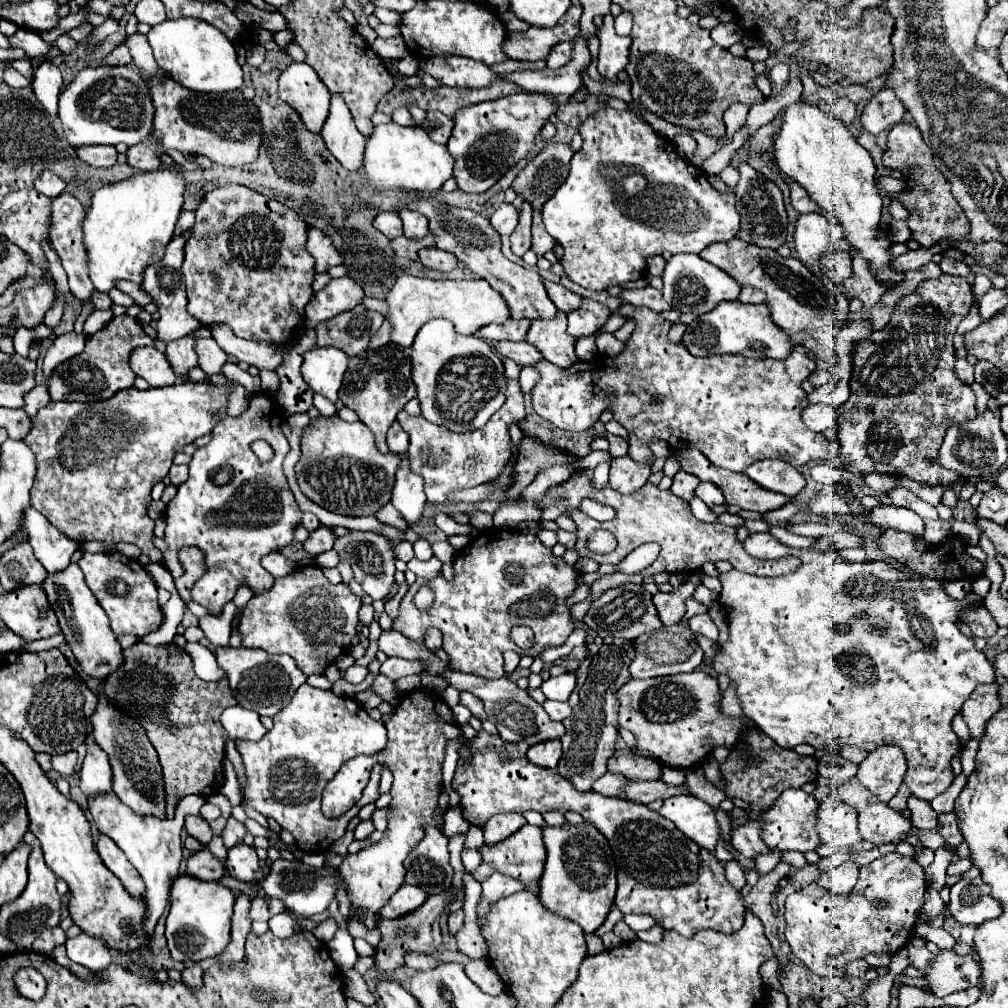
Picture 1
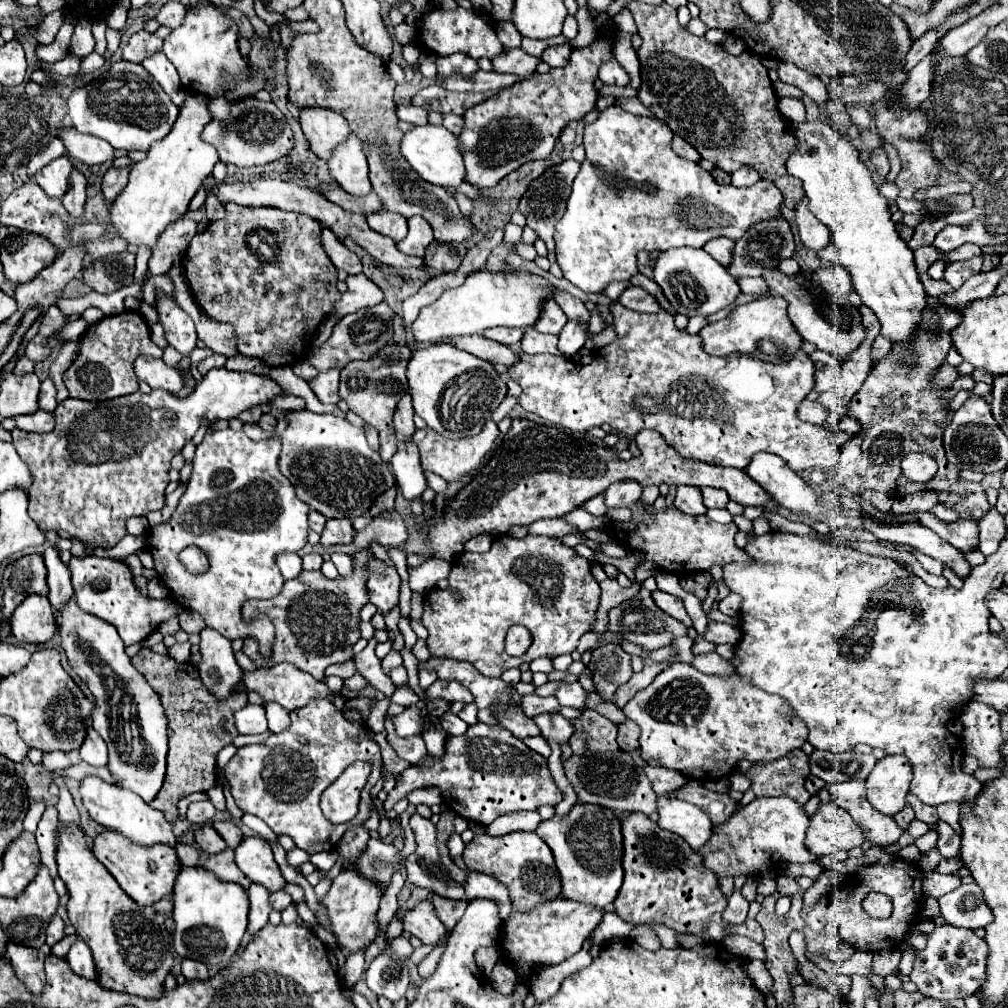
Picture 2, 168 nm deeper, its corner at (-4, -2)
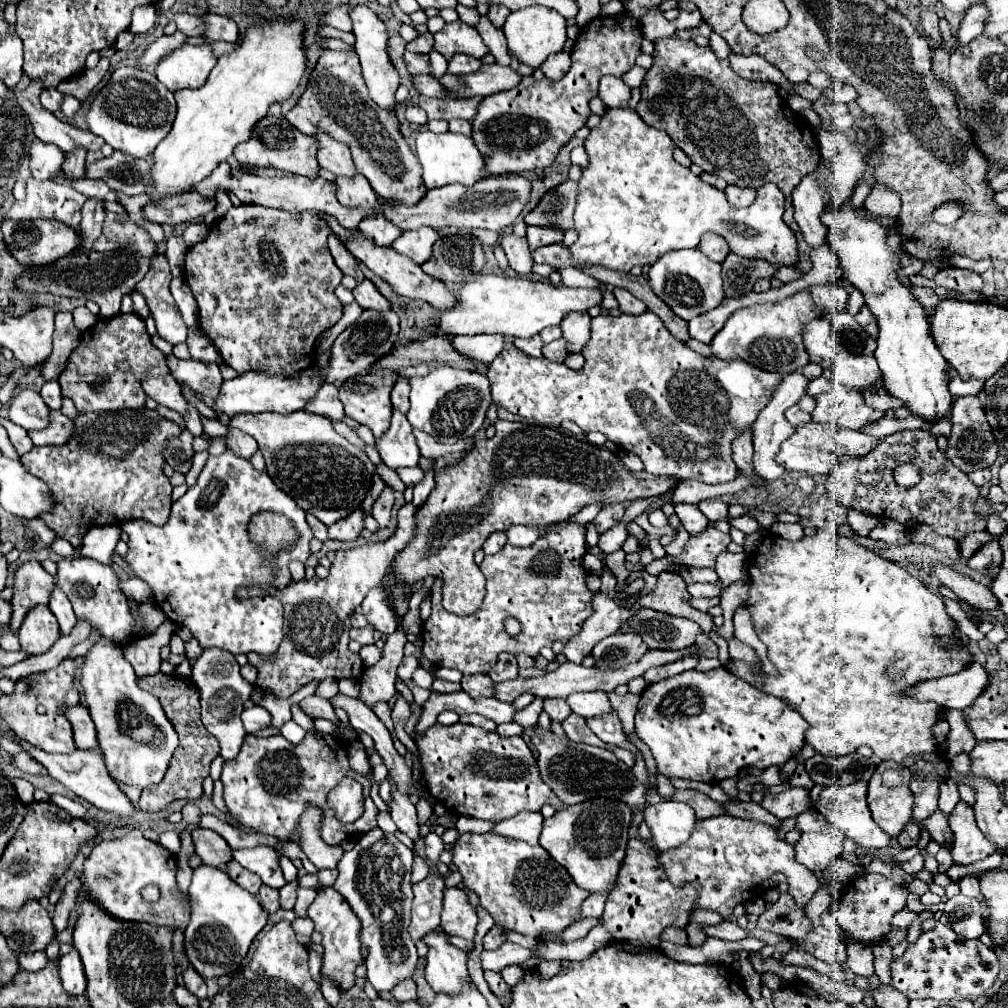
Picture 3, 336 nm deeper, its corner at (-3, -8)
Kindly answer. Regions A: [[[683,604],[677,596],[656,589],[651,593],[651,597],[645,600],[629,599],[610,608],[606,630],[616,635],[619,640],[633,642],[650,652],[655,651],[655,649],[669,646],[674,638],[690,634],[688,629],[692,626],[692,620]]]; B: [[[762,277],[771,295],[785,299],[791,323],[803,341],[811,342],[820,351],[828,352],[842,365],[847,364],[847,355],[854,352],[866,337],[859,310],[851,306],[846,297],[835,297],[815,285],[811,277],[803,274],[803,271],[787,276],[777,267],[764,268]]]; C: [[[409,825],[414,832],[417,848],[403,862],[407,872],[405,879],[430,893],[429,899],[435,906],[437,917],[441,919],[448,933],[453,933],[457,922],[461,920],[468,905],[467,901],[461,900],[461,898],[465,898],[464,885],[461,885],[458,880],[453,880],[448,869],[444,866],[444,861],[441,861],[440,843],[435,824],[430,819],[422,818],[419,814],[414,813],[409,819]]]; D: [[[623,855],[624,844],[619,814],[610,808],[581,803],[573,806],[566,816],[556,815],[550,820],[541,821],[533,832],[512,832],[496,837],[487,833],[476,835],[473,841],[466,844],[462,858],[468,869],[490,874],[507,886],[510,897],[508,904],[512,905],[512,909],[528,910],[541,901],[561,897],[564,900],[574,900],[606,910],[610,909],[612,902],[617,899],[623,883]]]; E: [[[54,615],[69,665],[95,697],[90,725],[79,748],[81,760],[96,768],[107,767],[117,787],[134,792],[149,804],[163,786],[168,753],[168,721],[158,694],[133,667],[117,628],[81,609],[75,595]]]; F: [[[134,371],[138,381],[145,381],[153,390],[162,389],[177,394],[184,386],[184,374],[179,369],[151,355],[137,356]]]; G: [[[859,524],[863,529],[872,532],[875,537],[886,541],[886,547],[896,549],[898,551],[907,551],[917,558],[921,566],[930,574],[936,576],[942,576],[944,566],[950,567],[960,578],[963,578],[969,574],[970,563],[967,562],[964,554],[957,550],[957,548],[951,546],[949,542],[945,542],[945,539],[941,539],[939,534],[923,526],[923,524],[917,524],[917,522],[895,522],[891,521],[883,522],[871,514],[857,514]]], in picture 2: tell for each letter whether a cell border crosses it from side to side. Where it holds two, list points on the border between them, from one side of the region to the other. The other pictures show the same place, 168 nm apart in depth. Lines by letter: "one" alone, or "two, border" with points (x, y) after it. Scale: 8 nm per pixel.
A: two, border (651, 596), (654, 603), (662, 611), (675, 617), (688, 628)
B: one
C: two, border (430, 895), (436, 894), (443, 898), (460, 900)
D: two, border (533, 831), (550, 849), (559, 876), (560, 896)
E: two, border (90, 724), (106, 745), (107, 766)
F: one
G: two, border (886, 541), (907, 543), (937, 559), (944, 565)

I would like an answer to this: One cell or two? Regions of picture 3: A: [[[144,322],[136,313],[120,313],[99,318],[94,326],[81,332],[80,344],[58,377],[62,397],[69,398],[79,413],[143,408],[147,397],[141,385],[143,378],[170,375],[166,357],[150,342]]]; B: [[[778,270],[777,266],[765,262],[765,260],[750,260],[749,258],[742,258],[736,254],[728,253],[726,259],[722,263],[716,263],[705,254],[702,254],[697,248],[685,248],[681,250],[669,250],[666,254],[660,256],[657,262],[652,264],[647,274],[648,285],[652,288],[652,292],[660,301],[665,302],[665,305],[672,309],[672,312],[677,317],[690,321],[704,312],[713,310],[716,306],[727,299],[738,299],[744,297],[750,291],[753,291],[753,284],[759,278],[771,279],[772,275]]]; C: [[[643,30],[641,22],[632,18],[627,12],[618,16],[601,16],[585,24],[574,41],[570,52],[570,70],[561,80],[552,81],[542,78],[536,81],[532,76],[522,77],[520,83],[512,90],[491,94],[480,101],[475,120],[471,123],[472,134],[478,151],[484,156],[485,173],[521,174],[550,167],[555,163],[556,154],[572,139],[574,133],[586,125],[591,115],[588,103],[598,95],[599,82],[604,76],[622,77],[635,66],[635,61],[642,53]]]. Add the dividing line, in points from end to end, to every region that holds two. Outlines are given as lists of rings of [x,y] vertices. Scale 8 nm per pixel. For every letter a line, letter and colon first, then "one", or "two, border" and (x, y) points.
A: one
B: two, border (721, 263), (720, 276), (723, 300)
C: one

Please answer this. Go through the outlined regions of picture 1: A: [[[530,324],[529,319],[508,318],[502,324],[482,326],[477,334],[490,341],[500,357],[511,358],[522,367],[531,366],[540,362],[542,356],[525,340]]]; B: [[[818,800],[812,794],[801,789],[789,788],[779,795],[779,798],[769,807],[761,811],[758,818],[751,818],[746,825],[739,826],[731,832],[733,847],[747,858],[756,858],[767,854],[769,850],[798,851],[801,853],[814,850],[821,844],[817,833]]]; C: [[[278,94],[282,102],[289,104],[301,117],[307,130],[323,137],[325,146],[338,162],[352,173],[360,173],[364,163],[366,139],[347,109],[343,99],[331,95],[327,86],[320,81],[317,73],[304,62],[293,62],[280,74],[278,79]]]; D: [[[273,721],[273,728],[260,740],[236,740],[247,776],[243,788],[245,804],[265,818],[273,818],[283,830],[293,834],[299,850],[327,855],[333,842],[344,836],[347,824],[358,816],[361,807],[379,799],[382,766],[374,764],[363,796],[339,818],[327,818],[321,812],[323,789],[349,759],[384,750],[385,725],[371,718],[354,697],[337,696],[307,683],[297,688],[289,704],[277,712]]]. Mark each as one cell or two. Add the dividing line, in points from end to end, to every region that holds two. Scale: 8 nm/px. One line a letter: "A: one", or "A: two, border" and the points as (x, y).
A: two, border (524, 340), (495, 340), (492, 343)
B: two, border (757, 818), (760, 824), (759, 837), (769, 849)
C: two, border (332, 95), (329, 100), (328, 116), (321, 126), (320, 134)
D: one

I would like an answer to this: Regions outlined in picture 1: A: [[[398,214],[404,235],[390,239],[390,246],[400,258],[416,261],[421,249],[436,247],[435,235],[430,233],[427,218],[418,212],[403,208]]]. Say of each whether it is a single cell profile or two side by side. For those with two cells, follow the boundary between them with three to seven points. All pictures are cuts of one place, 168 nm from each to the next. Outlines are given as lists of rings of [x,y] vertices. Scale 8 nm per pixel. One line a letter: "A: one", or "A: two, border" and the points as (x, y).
A: two, border (429, 233), (416, 239), (408, 239), (404, 234)

